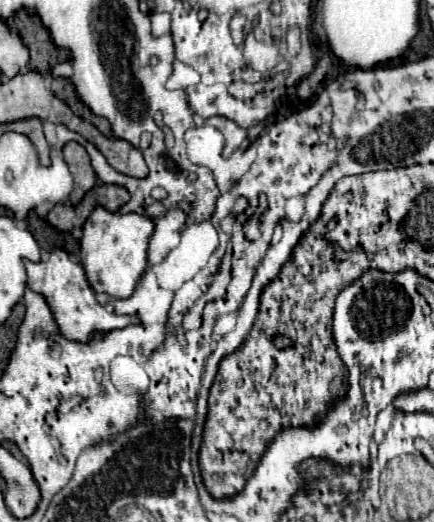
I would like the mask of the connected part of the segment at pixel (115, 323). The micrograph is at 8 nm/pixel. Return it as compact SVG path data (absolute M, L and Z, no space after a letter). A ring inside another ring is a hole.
M54 248L48 260L40 260L40 262L28 260L26 272L28 272L28 286L34 292L44 292L44 296L48 296L48 304L52 304L52 312L56 316L60 332L64 332L64 336L72 340L88 340L92 330L114 330L136 324L134 316L118 316L106 312L106 308L98 304L94 290L86 282L82 266L78 262L72 262L70 256L60 248Z

